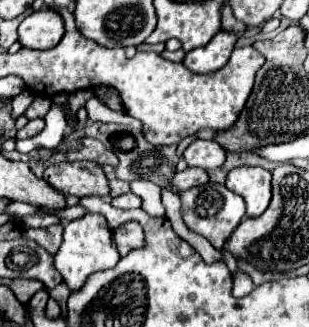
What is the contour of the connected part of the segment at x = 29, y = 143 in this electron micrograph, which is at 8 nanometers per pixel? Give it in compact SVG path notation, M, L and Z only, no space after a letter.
M53 101L49 113L45 115L45 129L39 135L35 135L33 139L17 141L17 151L19 153L29 153L29 151L33 151L37 147L55 149L63 140L66 129L65 105Z

